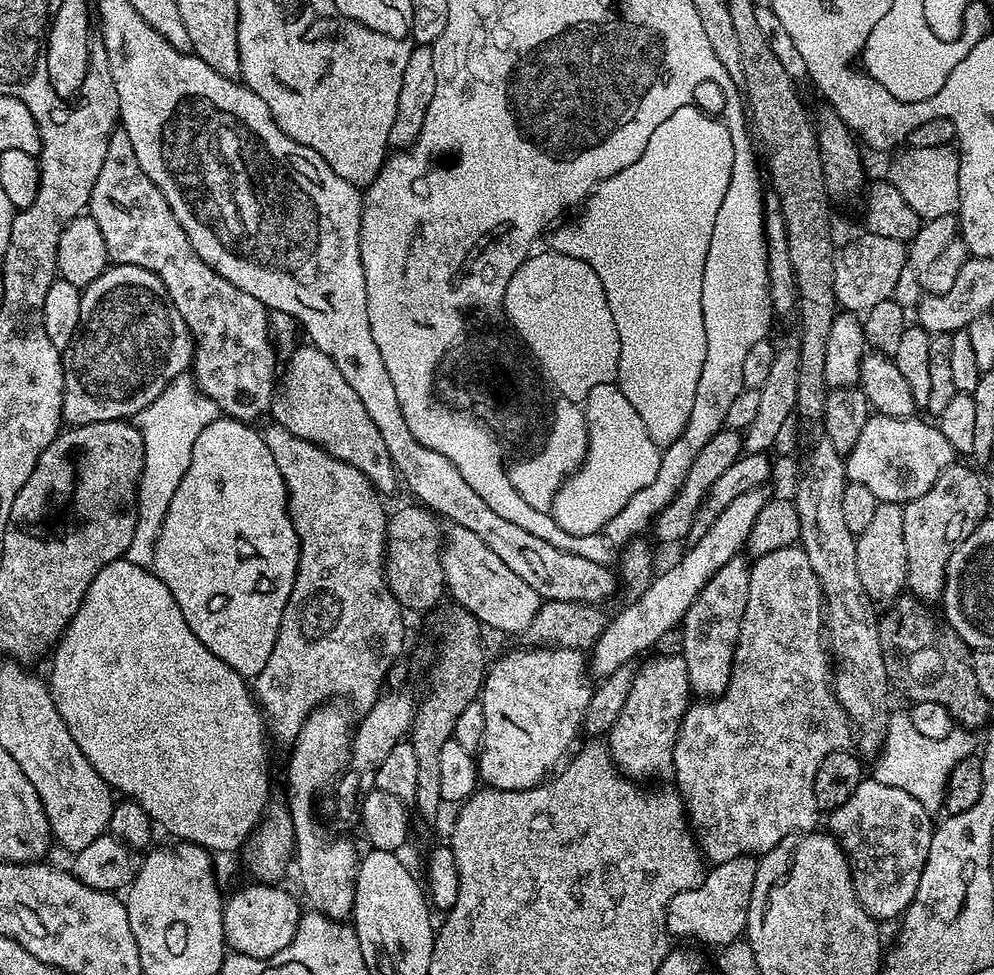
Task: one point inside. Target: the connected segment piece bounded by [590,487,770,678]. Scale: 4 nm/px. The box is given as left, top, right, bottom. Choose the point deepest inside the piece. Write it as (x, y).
(636, 628)

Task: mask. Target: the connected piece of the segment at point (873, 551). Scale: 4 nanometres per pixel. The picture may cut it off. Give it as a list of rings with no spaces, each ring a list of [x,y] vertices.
[[[882,504],[874,510],[870,526],[856,536],[856,561],[858,578],[873,602],[895,601],[905,591],[908,583],[908,563],[906,562],[906,534],[902,534],[904,510],[898,504]]]

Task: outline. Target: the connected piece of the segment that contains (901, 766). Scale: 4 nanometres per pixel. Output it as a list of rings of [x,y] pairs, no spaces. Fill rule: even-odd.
[[[893,709],[887,720],[887,733],[884,735],[883,746],[875,759],[873,779],[878,782],[884,782],[888,786],[897,787],[898,790],[903,790],[906,794],[913,795],[918,802],[926,808],[928,812],[937,813],[943,809],[945,786],[948,784],[950,771],[953,766],[957,765],[962,758],[973,755],[978,748],[977,736],[973,731],[959,726],[953,727],[952,732],[946,738],[934,739],[923,737],[910,719],[909,711]]]

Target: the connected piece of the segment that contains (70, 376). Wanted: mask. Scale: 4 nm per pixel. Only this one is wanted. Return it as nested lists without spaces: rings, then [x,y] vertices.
[[[112,264],[80,293],[76,335],[62,352],[63,423],[75,426],[139,416],[175,376],[191,369],[193,351],[190,330],[163,282],[142,266]]]

